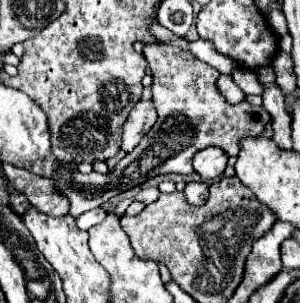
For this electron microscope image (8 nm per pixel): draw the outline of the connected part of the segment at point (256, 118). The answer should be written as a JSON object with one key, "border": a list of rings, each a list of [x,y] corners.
{"border":[[[162,44],[144,46],[142,54],[148,60],[154,76],[152,100],[158,110],[158,122],[142,138],[142,142],[132,152],[128,152],[108,174],[90,172],[82,176],[80,172],[72,172],[62,166],[56,168],[52,184],[58,194],[68,198],[70,214],[74,218],[84,214],[86,210],[106,204],[116,194],[126,192],[148,178],[170,172],[190,174],[194,154],[208,146],[218,146],[228,156],[238,156],[240,140],[246,136],[260,136],[264,126],[270,122],[268,112],[262,106],[248,106],[248,102],[230,106],[216,88],[218,72],[212,66],[200,62],[188,50],[176,48],[172,44]]]}

